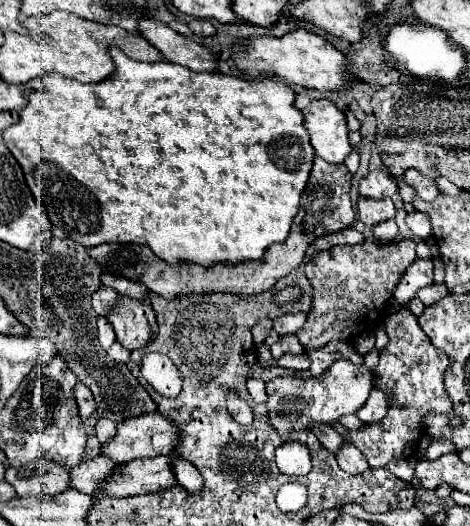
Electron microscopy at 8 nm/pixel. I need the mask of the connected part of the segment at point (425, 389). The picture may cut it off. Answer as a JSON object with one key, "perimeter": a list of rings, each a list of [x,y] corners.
{"perimeter":[[[403,308],[401,312],[387,316],[385,330],[389,344],[379,350],[379,364],[373,368],[373,386],[387,394],[391,406],[379,422],[349,430],[351,442],[365,454],[371,468],[387,466],[393,458],[415,456],[423,436],[423,418],[431,412],[449,414],[453,410],[453,404],[443,386],[443,374],[449,366],[449,358],[439,348],[431,346],[427,336],[423,336],[417,318],[407,308]]]}

